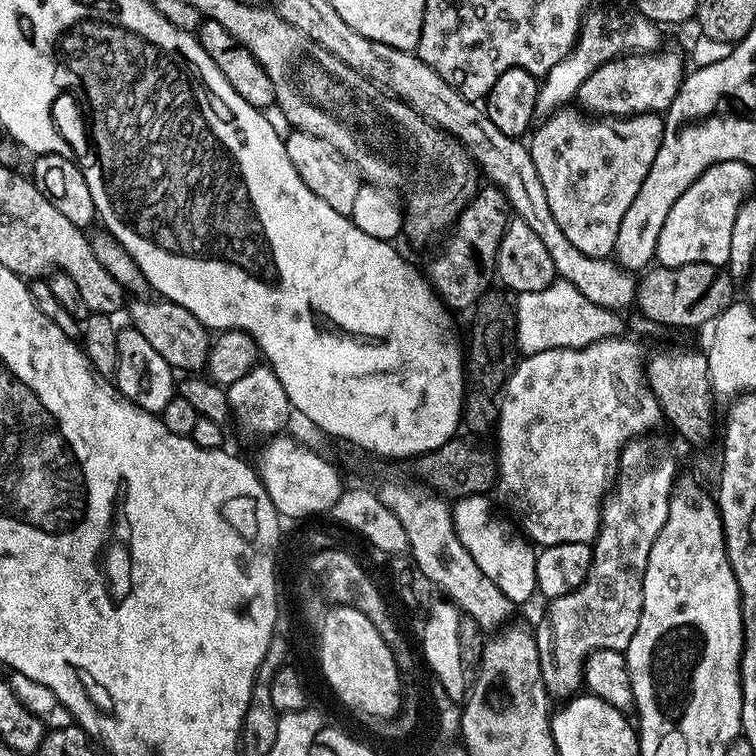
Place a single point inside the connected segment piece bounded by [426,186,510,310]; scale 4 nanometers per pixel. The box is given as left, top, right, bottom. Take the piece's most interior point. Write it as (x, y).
(459, 276)

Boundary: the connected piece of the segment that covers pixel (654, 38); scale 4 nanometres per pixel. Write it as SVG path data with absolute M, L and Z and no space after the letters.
M589 11L580 22L580 34L576 37L576 44L554 66L549 70L548 75L543 77L536 94L537 113L550 114L561 106L569 103L576 95L576 89L598 70L606 62L616 59L617 56L625 54L635 54L638 52L654 52L661 47L660 44L661 29L652 21L641 16L639 11L632 12L595 12Z

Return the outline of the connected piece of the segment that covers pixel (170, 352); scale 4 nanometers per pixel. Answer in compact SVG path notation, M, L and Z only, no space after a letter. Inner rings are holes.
M136 298L128 308L130 326L166 358L166 362L173 370L184 371L184 374L196 374L208 363L208 349L210 347L210 332L204 324L190 310L178 306L172 300L163 298Z

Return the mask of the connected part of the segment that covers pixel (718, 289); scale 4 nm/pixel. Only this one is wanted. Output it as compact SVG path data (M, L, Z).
M687 264L677 268L652 266L639 277L635 307L640 308L646 319L668 328L708 326L722 314L722 310L733 304L732 287L732 277L727 271L718 271L715 264Z

